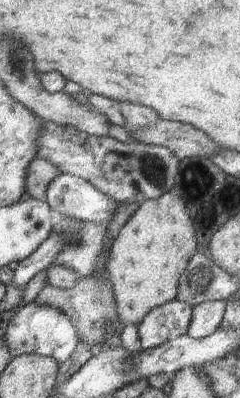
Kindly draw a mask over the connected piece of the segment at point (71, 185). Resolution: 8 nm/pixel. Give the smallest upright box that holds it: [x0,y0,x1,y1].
[45,173,119,223]

